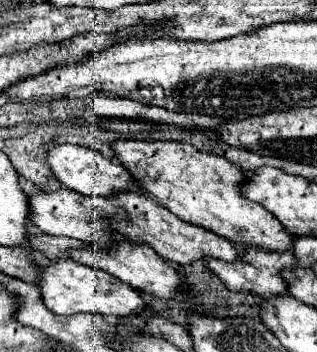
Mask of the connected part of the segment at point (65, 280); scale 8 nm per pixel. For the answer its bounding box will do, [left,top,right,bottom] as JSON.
[41,258,149,318]

